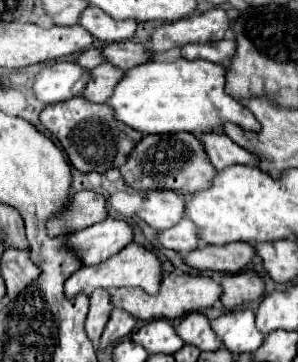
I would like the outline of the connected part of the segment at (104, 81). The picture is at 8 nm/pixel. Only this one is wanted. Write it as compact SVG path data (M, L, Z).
M108 63L98 65L96 69L92 69L92 79L88 81L82 97L94 103L106 103L120 77L124 77L124 69L116 69L116 65Z

